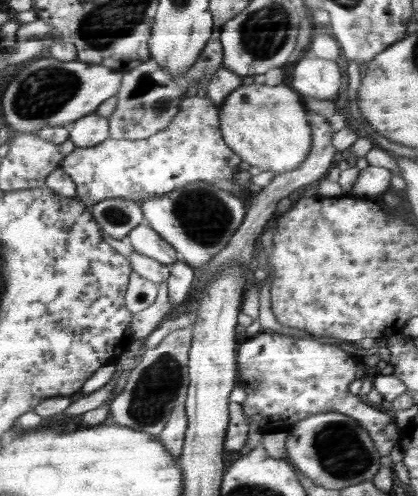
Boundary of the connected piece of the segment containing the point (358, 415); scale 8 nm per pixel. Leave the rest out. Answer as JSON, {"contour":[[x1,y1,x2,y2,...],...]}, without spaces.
{"contour":[[260,330,253,337,245,337,238,359,241,373,238,384,247,394,242,402,246,420,256,422,263,434,270,434,288,432,296,422,319,412,346,413,369,432,377,451,388,459,398,440,399,426,392,414,376,410,376,406,372,408,358,395,350,393,348,386,354,380,364,378,362,362,354,362,350,356,339,346,298,337,295,331,284,334,282,331]]}

